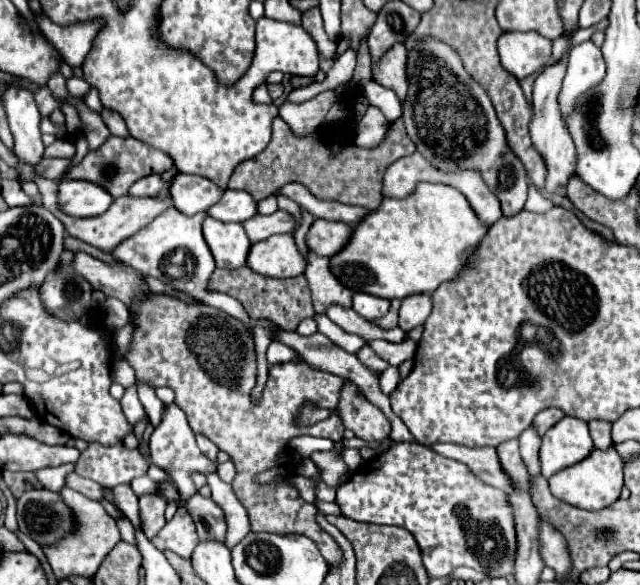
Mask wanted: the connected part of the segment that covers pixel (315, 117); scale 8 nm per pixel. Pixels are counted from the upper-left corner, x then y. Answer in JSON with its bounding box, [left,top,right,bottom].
[278,91,336,137]

